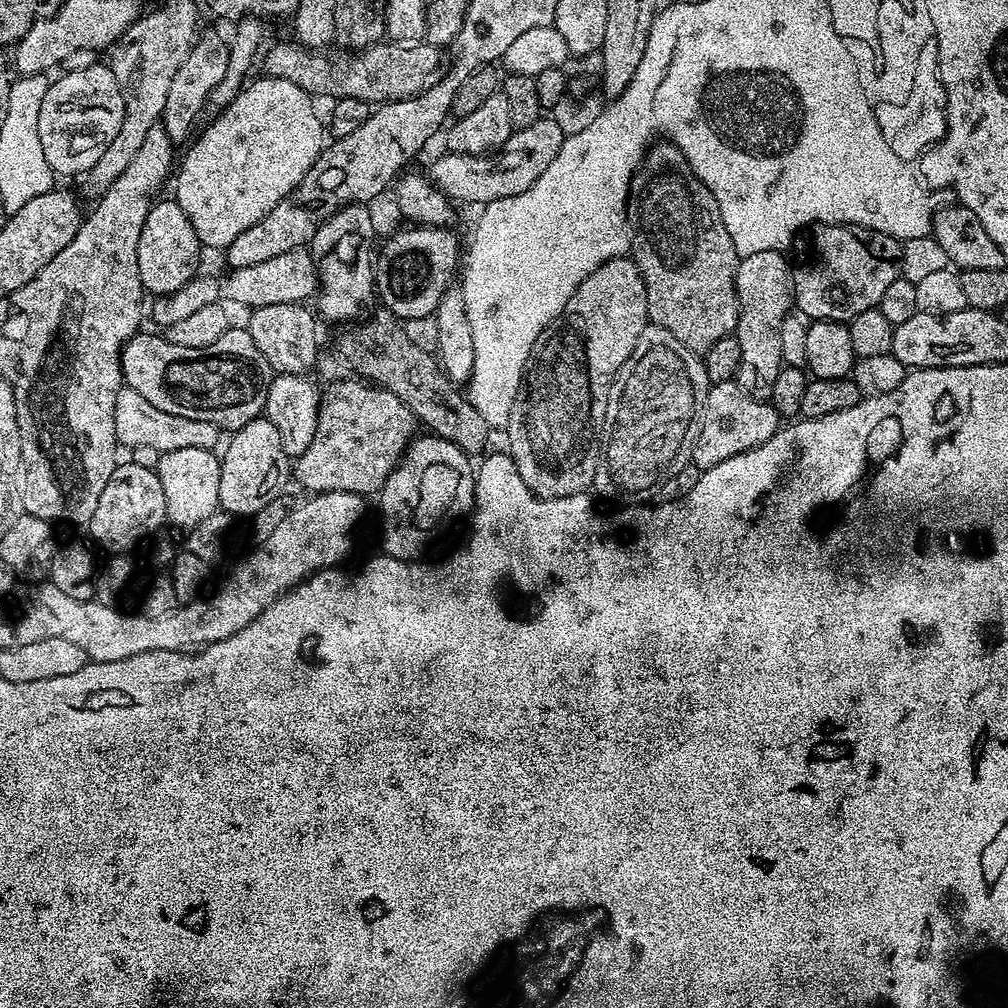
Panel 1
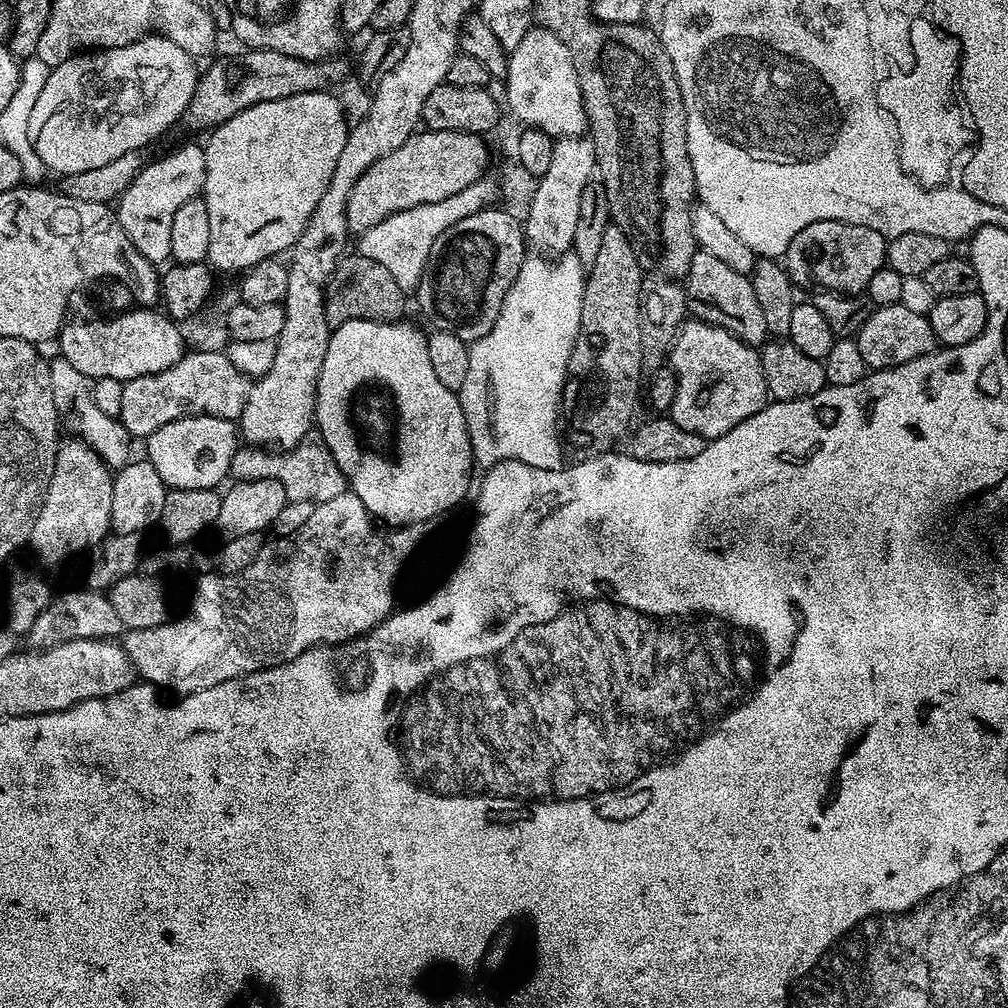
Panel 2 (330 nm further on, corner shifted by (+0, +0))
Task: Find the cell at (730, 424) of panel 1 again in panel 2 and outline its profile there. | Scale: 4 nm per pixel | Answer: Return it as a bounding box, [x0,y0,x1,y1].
[670,319,769,441]

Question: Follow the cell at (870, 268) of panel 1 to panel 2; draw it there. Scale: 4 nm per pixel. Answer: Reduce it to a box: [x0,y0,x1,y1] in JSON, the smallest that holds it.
[782,220,887,294]

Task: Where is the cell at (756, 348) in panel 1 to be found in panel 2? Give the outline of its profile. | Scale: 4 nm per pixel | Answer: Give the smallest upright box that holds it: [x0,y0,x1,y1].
[682,250,769,346]

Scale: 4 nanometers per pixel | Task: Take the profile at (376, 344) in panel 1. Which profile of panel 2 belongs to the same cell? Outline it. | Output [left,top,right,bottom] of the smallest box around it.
[324,254,406,325]

